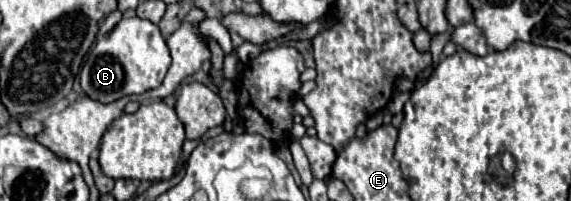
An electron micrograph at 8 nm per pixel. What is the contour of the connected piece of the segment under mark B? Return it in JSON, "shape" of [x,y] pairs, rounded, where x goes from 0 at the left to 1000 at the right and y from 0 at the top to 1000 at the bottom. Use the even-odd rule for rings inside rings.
{"shape":[[[247,85],[212,95],[198,134],[198,154],[173,184],[166,204],[166,234],[156,254],[152,303],[142,333],[142,433],[149,473],[177,512],[194,512],[219,473],[250,463],[278,433],[296,323],[296,234],[275,124]]]}

